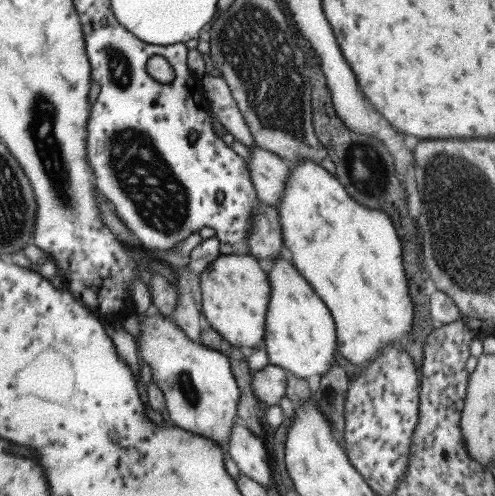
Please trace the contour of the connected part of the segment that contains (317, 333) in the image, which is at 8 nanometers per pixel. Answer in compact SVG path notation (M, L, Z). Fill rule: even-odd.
M281 256L273 260L267 275L271 293L263 344L266 346L270 364L280 366L300 378L322 378L336 364L336 324L328 307L295 265Z

